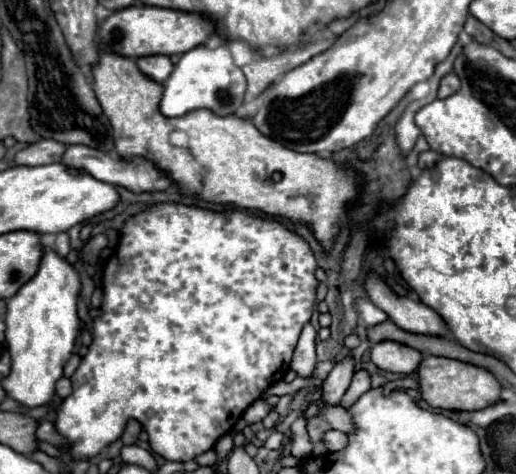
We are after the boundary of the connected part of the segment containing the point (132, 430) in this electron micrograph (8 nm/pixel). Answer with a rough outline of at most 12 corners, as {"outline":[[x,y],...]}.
{"outline":[[133,419],[127,423],[121,441],[133,445],[141,433],[141,425]]}

